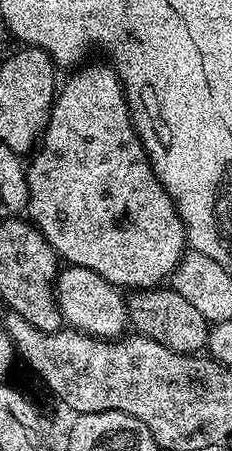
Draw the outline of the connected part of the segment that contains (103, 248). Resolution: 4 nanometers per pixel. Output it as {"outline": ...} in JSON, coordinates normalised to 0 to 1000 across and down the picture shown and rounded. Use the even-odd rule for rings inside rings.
{"outline":[[[448,135],[453,140],[388,137],[349,144],[341,153],[310,160],[332,160],[332,164],[302,166],[280,182],[272,175],[228,224],[224,246],[207,251],[207,277],[190,282],[185,299],[134,344],[134,350],[142,348],[138,361],[121,368],[125,477],[116,475],[116,481],[138,499],[172,508],[190,530],[233,550],[246,574],[272,576],[289,588],[388,594],[388,603],[422,603],[422,612],[457,619],[478,634],[530,639],[552,647],[647,643],[720,627],[737,619],[741,608],[759,601],[759,590],[802,561],[810,519],[793,510],[793,490],[780,488],[776,475],[759,466],[759,450],[741,446],[741,439],[716,426],[716,417],[681,399],[655,359],[638,353],[638,341],[621,335],[621,324],[586,297],[586,286],[569,282],[569,251],[552,244],[552,217],[534,211],[534,191],[500,166],[496,146],[461,135]]]}

